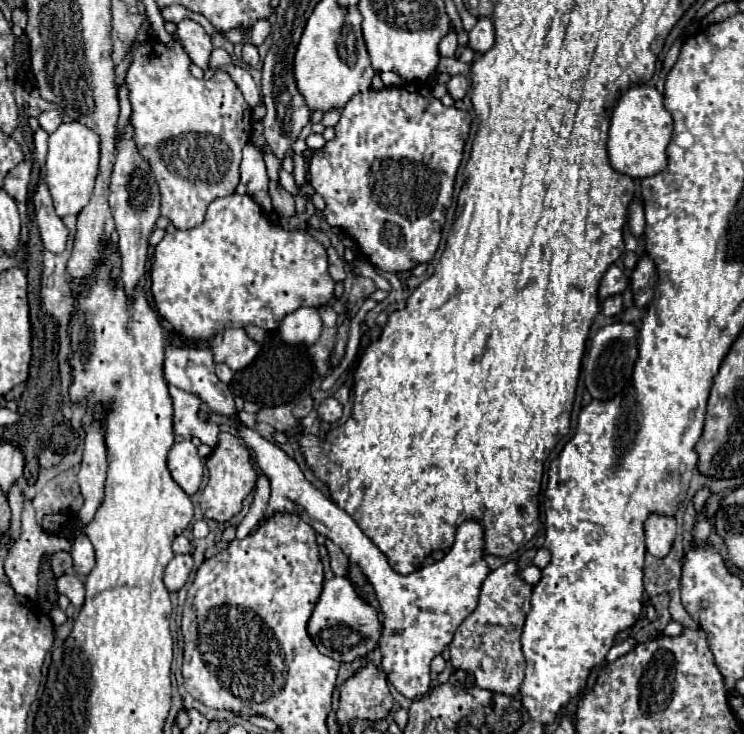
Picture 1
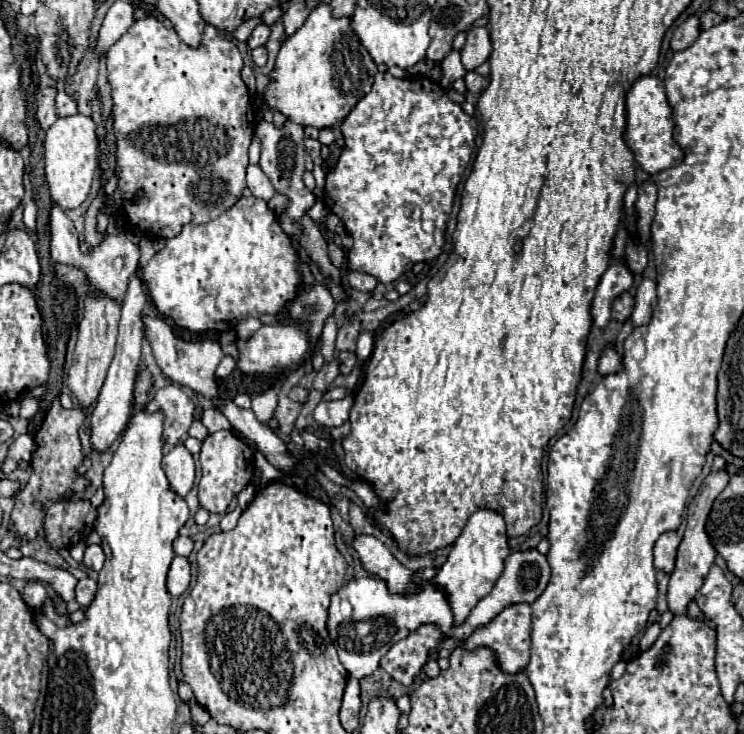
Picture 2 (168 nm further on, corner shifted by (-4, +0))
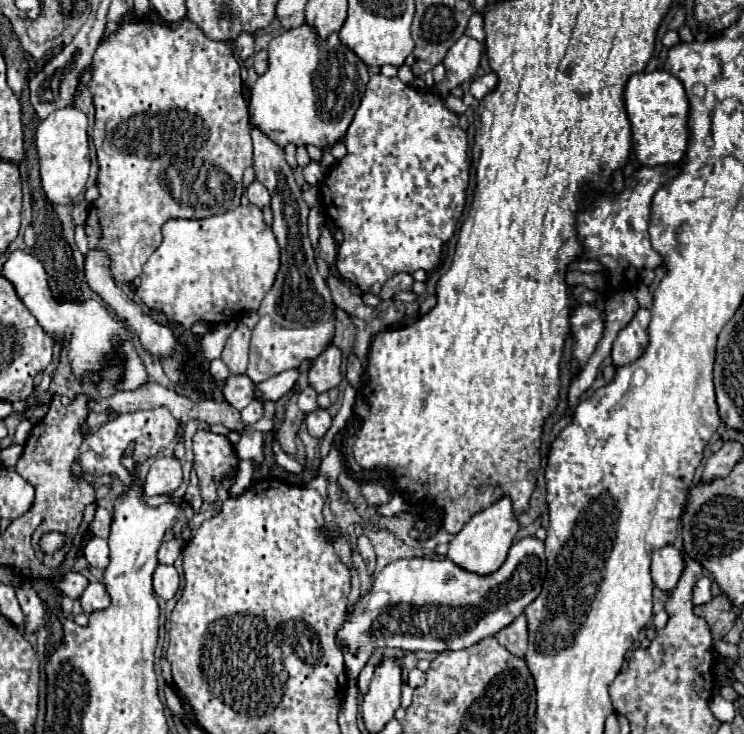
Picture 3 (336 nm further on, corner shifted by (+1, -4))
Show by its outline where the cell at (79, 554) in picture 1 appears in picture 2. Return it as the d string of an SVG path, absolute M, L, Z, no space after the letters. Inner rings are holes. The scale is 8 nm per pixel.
M88 545L86 553L84 553L84 565L86 569L92 571L100 571L104 565L104 551L100 545Z

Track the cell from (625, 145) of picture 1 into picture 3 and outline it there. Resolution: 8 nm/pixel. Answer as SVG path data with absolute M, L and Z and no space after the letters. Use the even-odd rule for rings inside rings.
M667 71L637 73L625 87L625 109L633 131L633 149L641 165L657 167L679 163L685 157L689 141L689 99L683 83Z

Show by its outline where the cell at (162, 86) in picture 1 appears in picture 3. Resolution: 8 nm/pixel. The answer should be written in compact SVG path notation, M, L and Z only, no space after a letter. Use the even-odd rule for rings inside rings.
M185 19L185 23L179 23L177 29L171 29L161 23L121 23L121 27L103 37L99 41L99 47L93 55L93 71L91 79L87 83L93 105L95 105L95 125L93 125L93 143L97 149L97 163L99 163L99 173L97 173L97 189L99 197L91 203L87 221L85 221L85 233L89 239L91 249L101 249L109 253L109 269L111 275L117 283L131 283L135 277L141 275L141 267L149 259L149 255L161 245L161 225L169 219L205 219L217 213L231 211L239 205L241 195L243 195L243 171L251 167L253 159L253 145L251 145L251 125L249 125L249 113L247 113L247 101L243 97L243 83L239 77L239 65L237 59L233 57L233 51L227 43L223 41L213 41L199 31L195 23Z

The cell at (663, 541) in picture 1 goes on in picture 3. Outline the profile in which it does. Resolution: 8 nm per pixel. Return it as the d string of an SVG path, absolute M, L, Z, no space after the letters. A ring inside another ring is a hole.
M667 545L659 551L653 553L653 561L651 561L651 575L655 585L665 591L671 593L681 577L685 569L685 559L683 553L677 551L673 545Z

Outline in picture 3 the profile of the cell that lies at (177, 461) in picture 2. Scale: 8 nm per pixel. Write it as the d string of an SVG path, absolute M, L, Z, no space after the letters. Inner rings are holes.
M159 457L149 467L143 491L147 495L173 493L181 485L181 481L183 481L181 463L175 457Z

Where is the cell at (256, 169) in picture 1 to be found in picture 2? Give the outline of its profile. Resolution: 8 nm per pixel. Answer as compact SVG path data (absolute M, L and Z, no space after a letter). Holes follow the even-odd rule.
M248 165L248 173L246 173L246 181L248 181L248 189L252 191L254 197L270 201L274 197L274 187L270 183L270 179L264 175L264 171L260 169L260 165Z

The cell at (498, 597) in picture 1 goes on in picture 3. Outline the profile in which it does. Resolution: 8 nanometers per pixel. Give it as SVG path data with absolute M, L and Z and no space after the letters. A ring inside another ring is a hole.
M519 615L509 627L501 629L495 637L513 655L521 655L523 657L525 651L527 651L527 619L525 619L525 615Z

